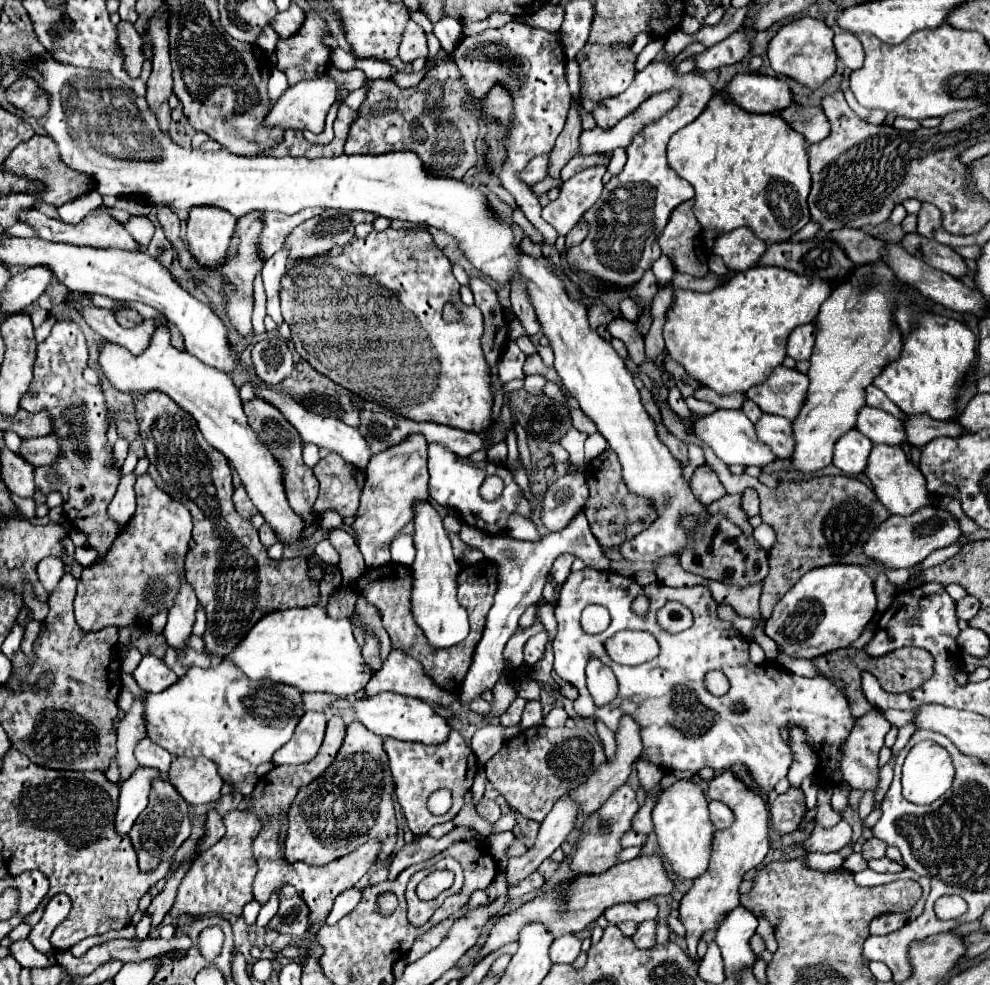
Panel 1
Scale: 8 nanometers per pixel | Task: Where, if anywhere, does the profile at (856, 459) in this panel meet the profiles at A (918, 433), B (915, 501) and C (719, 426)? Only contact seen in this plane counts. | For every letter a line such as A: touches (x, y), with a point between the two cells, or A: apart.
A: apart
B: touches (868, 458)
C: apart

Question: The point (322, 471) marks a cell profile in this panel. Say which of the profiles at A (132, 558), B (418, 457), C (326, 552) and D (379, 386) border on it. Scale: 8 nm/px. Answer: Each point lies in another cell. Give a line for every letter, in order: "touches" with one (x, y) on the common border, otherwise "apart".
A: apart
B: touches (358, 502)
C: apart
D: apart

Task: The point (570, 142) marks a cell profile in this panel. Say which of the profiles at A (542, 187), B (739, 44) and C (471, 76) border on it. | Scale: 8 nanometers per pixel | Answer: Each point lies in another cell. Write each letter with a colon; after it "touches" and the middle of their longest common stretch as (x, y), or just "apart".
A: touches (552, 177)
B: apart
C: touches (564, 126)

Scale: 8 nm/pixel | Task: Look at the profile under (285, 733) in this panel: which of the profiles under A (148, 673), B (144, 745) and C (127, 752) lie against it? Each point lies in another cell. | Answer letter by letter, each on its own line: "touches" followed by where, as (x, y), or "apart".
A: touches (163, 690)
B: touches (161, 746)
C: touches (145, 716)

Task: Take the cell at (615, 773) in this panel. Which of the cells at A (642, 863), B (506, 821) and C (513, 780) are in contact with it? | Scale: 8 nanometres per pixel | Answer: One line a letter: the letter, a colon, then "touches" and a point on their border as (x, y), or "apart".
A: apart
B: apart
C: touches (587, 779)

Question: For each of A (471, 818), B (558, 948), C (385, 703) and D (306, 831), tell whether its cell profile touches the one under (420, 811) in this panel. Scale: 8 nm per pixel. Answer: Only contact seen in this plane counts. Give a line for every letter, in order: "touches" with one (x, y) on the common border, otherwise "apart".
A: touches (458, 811)
B: apart
C: touches (418, 741)
D: touches (388, 766)

